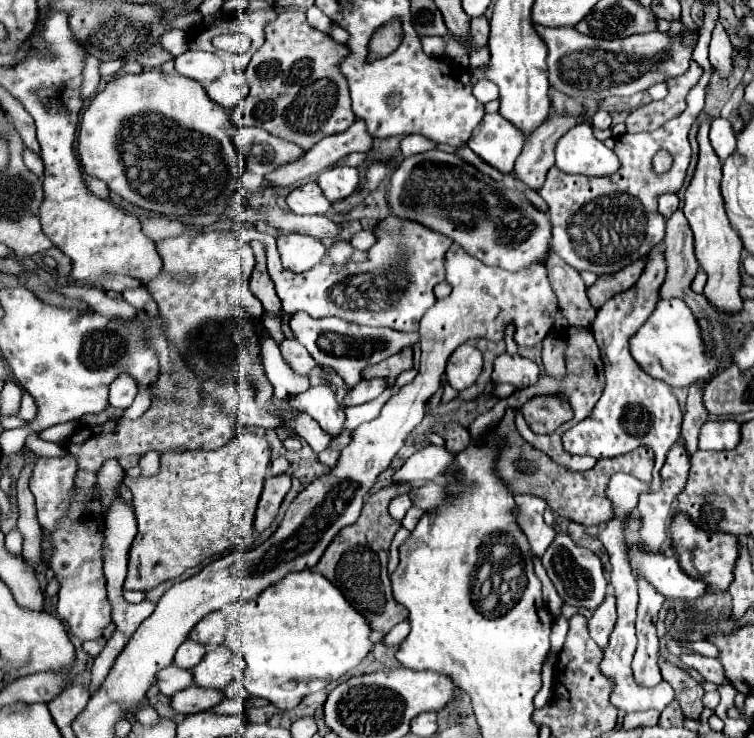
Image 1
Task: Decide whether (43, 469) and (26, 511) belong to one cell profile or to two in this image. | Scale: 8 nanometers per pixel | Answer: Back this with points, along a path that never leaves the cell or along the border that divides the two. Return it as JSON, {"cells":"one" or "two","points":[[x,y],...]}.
{"cells":"two","points":[[34,459],[35,464],[29,481],[29,489],[32,491],[32,494],[35,498],[37,519],[40,523],[40,526],[43,528],[44,536]]}

